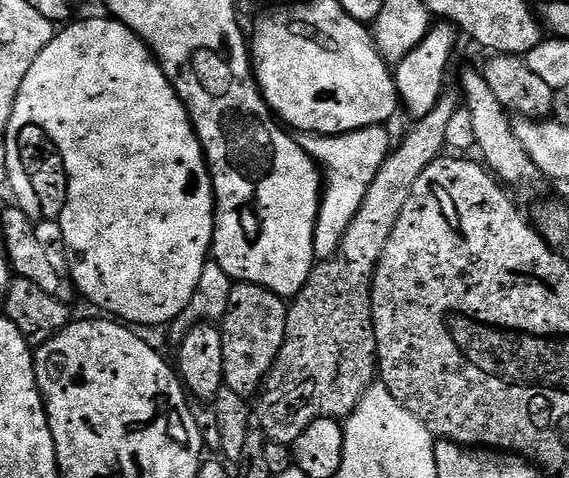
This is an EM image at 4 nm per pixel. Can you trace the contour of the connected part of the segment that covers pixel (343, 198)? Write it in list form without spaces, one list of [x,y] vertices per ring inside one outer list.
[[[384,126],[363,128],[357,132],[347,132],[344,136],[314,136],[304,134],[299,137],[302,150],[311,156],[322,169],[326,187],[322,192],[320,214],[316,223],[316,254],[320,258],[332,258],[340,251],[348,227],[358,214],[382,162],[394,150],[392,136]]]

